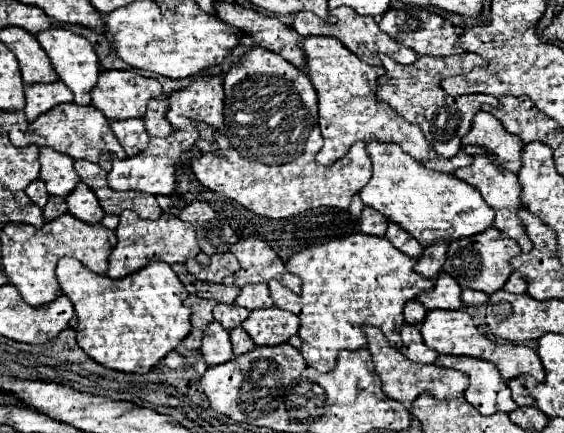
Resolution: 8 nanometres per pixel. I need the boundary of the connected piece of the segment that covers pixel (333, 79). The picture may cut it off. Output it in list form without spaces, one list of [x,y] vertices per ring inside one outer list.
[[[309,36],[301,38],[303,52],[305,52],[305,68],[303,72],[309,76],[317,100],[319,100],[319,128],[323,134],[323,148],[317,152],[315,160],[317,164],[333,164],[337,158],[343,158],[349,150],[349,146],[357,140],[369,142],[369,140],[379,140],[379,142],[395,142],[413,156],[417,162],[421,162],[425,168],[439,170],[439,172],[453,172],[461,166],[469,166],[471,156],[461,152],[455,154],[453,158],[443,158],[439,156],[433,146],[425,140],[423,132],[419,126],[413,126],[405,122],[401,116],[397,116],[387,104],[375,100],[375,86],[377,78],[385,74],[383,68],[369,66],[361,62],[353,52],[349,52],[339,40],[329,38],[329,36]]]

